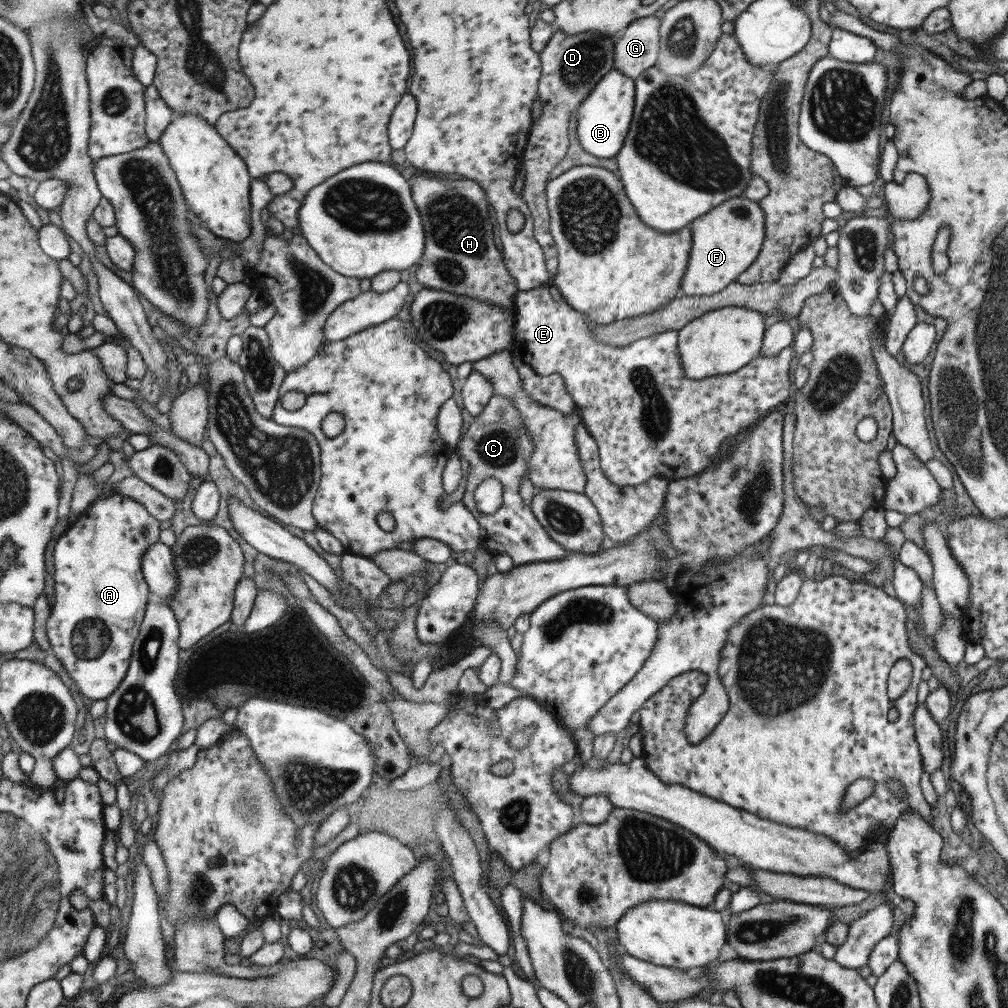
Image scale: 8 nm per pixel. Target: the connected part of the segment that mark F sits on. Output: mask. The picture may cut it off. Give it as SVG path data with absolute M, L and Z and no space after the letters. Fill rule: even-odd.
M742 196L721 202L690 225L687 267L680 280L680 294L710 295L723 290L747 269L758 256L764 239L764 216L757 202Z

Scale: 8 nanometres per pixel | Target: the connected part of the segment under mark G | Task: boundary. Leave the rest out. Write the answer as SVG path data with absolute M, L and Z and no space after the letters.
M653 15L631 21L615 38L613 66L627 78L637 78L657 60L660 19Z

